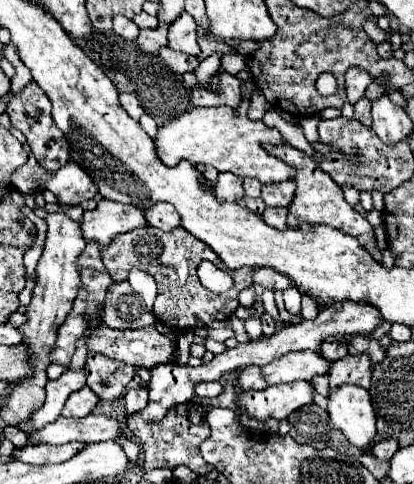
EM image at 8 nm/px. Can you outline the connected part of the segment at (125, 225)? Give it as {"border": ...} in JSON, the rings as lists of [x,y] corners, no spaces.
{"border":[[[106,199],[98,201],[98,207],[94,211],[84,211],[84,217],[80,221],[84,241],[94,241],[100,247],[110,245],[110,241],[114,241],[118,233],[128,233],[144,225],[146,219],[142,209]]]}

